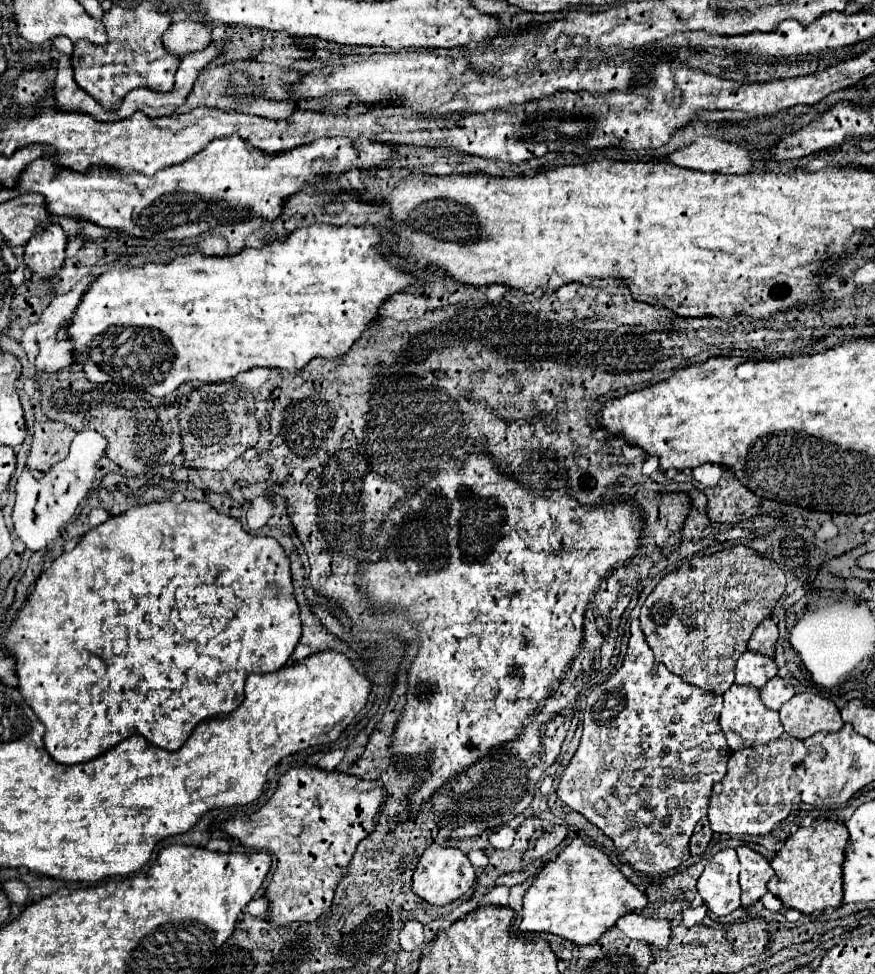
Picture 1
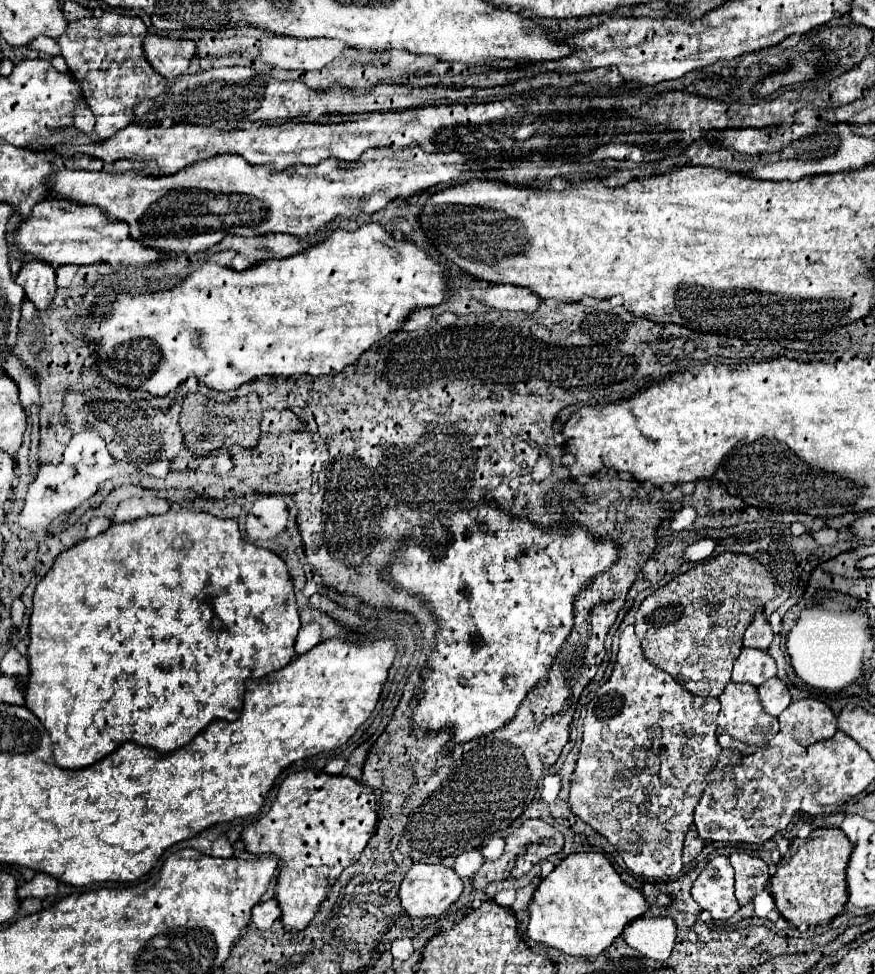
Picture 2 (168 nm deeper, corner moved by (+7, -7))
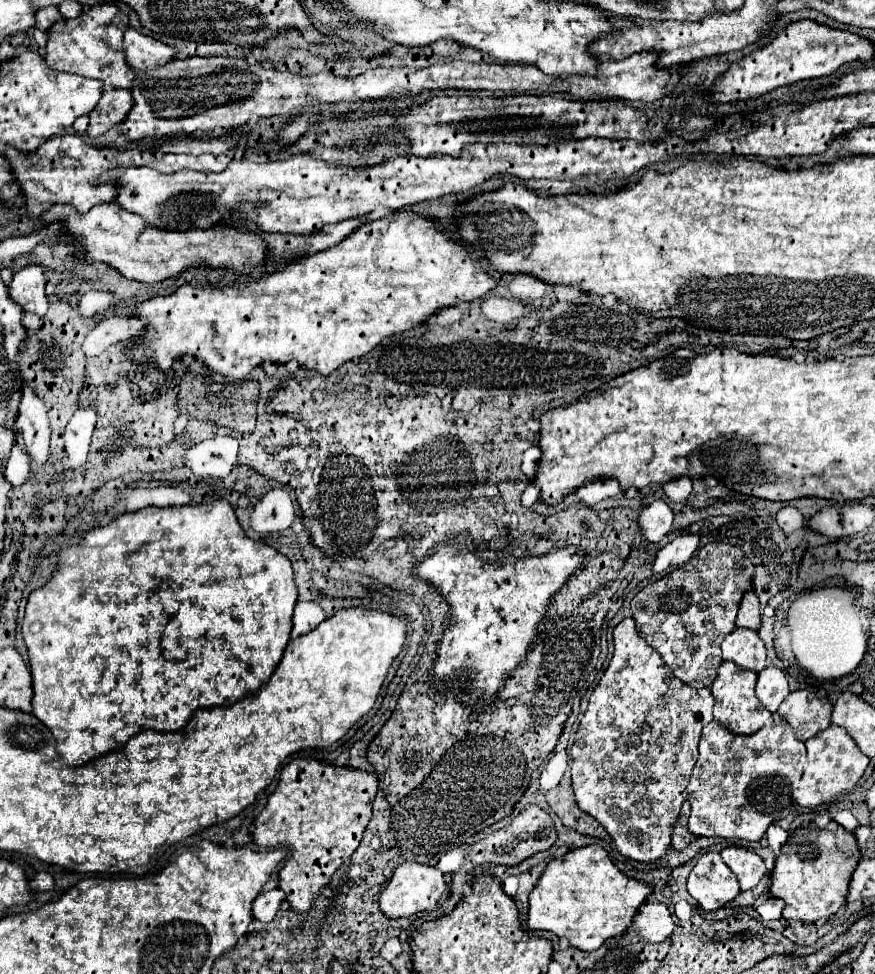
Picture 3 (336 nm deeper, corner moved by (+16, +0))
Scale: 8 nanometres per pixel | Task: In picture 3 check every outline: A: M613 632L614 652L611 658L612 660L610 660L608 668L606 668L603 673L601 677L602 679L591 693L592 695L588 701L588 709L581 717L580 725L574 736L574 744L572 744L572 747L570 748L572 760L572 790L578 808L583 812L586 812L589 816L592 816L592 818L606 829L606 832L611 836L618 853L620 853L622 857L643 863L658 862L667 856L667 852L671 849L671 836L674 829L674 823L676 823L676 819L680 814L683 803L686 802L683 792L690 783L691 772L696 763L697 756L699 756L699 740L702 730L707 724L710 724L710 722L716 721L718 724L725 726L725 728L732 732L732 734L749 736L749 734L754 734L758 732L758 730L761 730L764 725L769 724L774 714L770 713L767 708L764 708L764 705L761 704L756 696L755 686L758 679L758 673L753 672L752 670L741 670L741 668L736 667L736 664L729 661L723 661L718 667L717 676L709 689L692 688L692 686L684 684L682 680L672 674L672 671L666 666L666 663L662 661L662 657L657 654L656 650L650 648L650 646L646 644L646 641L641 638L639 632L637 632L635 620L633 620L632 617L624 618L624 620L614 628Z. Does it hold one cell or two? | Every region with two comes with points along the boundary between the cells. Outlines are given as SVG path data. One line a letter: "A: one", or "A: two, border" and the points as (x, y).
A: two, border (710, 689), (714, 700), (712, 706), (713, 720)

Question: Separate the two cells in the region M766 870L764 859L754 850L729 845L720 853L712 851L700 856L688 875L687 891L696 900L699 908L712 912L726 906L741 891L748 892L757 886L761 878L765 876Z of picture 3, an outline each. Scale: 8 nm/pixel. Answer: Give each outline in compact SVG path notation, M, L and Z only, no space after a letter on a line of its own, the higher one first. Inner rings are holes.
M729 845L720 854L724 864L732 870L738 879L741 891L748 892L757 886L761 878L765 876L767 868L764 859L754 850Z
M706 852L691 868L687 891L700 906L712 912L726 906L741 892L735 874L724 864L721 854Z

